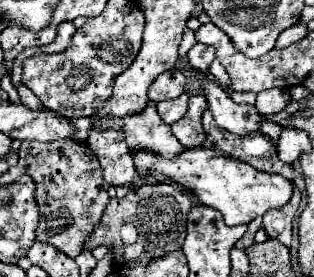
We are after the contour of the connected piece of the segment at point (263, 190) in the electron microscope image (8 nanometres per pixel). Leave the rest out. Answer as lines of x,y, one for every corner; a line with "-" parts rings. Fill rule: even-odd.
202,147
186,149
182,155
174,159
162,159
150,151
140,151
140,153
134,151
132,157
140,175
146,175
148,171
160,171
162,175
180,183
188,191
196,193
204,205
220,211
226,225
248,225
252,219
262,217
266,211
284,207
290,201
294,189
292,181
278,173
258,171
246,165
244,161
228,155
212,157
212,151

